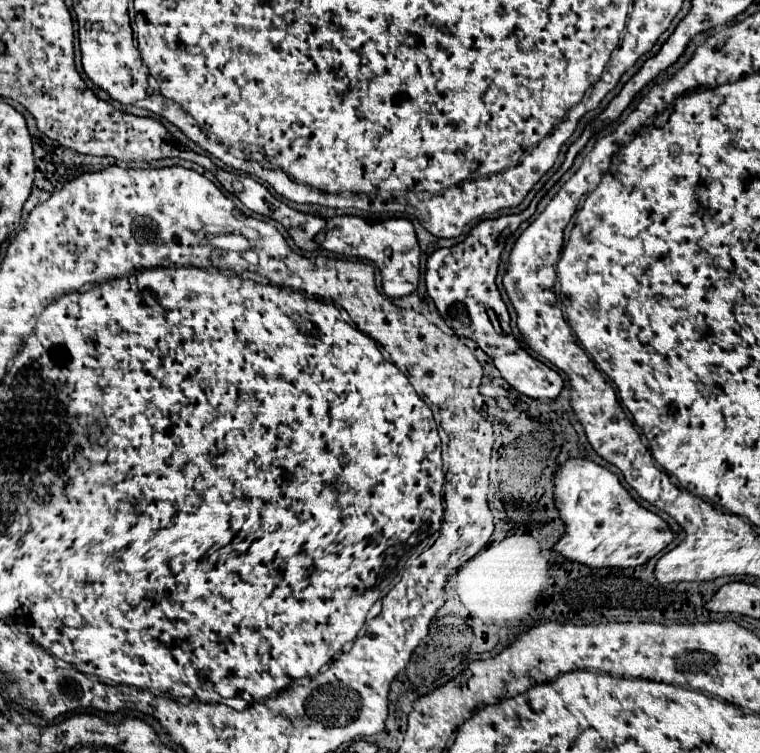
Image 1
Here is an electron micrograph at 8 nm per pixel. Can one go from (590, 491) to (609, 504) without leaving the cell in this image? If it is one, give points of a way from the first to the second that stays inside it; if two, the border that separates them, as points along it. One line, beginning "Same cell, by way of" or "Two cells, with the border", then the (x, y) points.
Same cell, by way of (600, 495)

